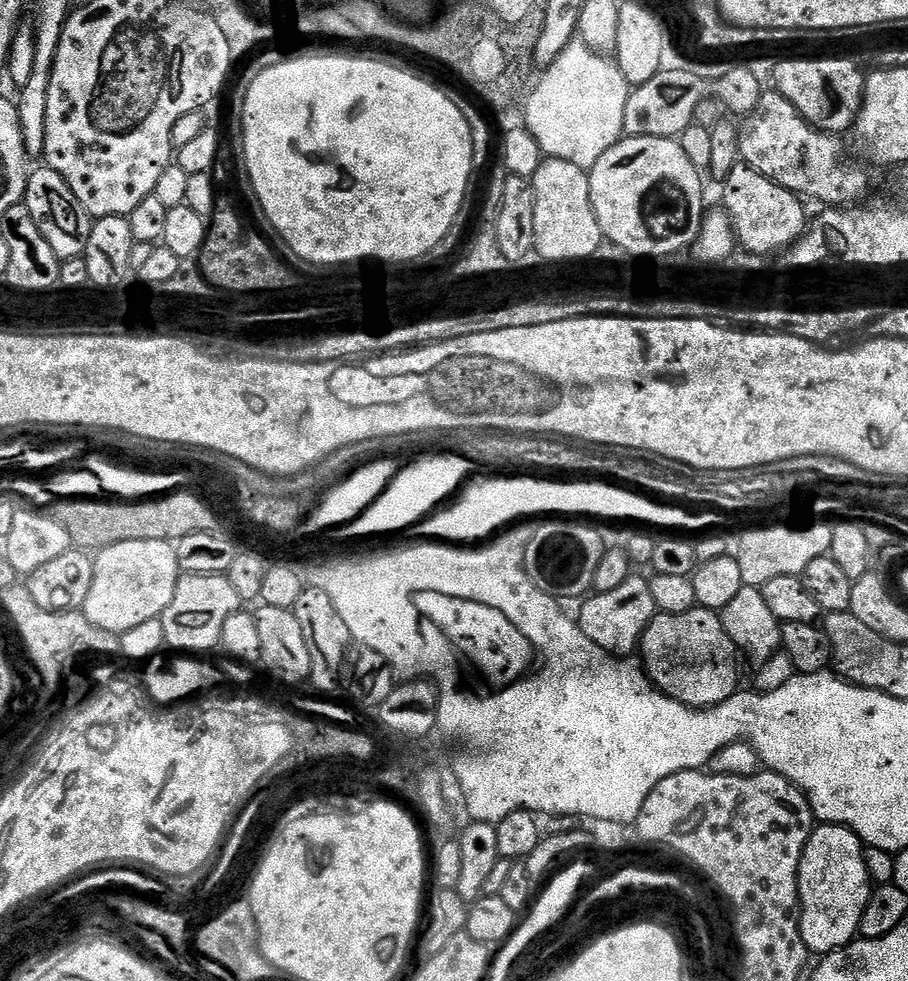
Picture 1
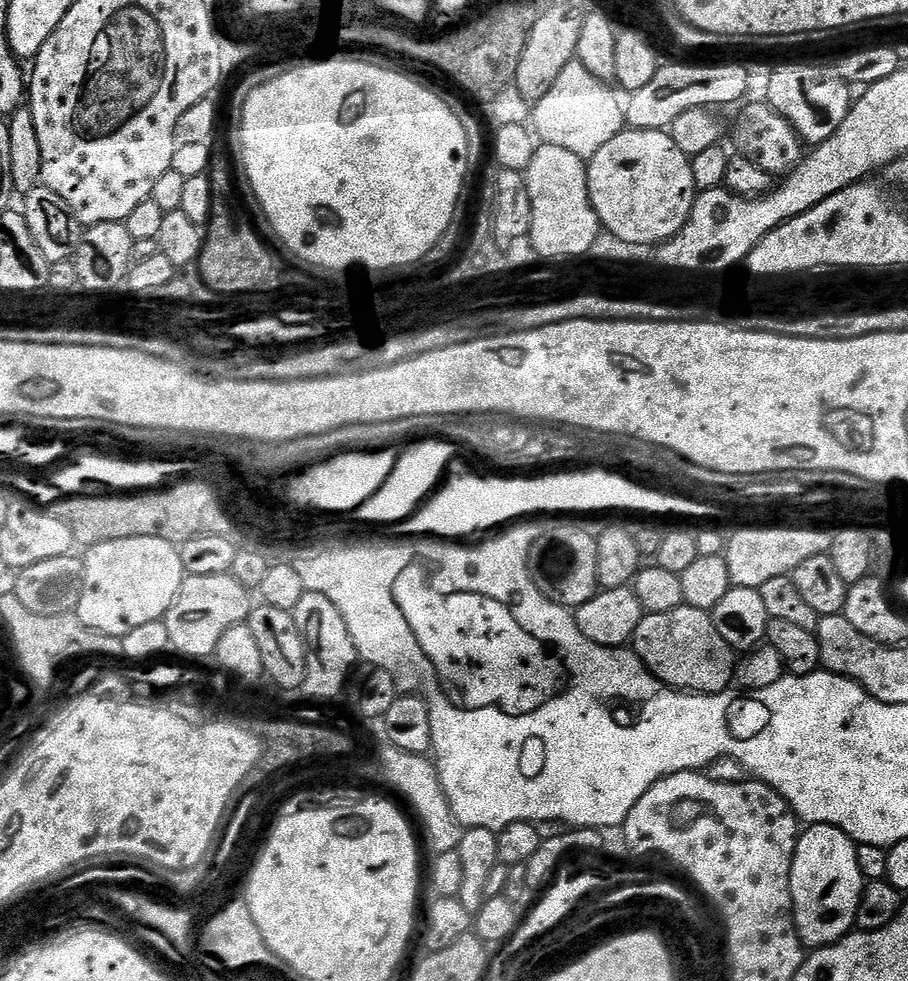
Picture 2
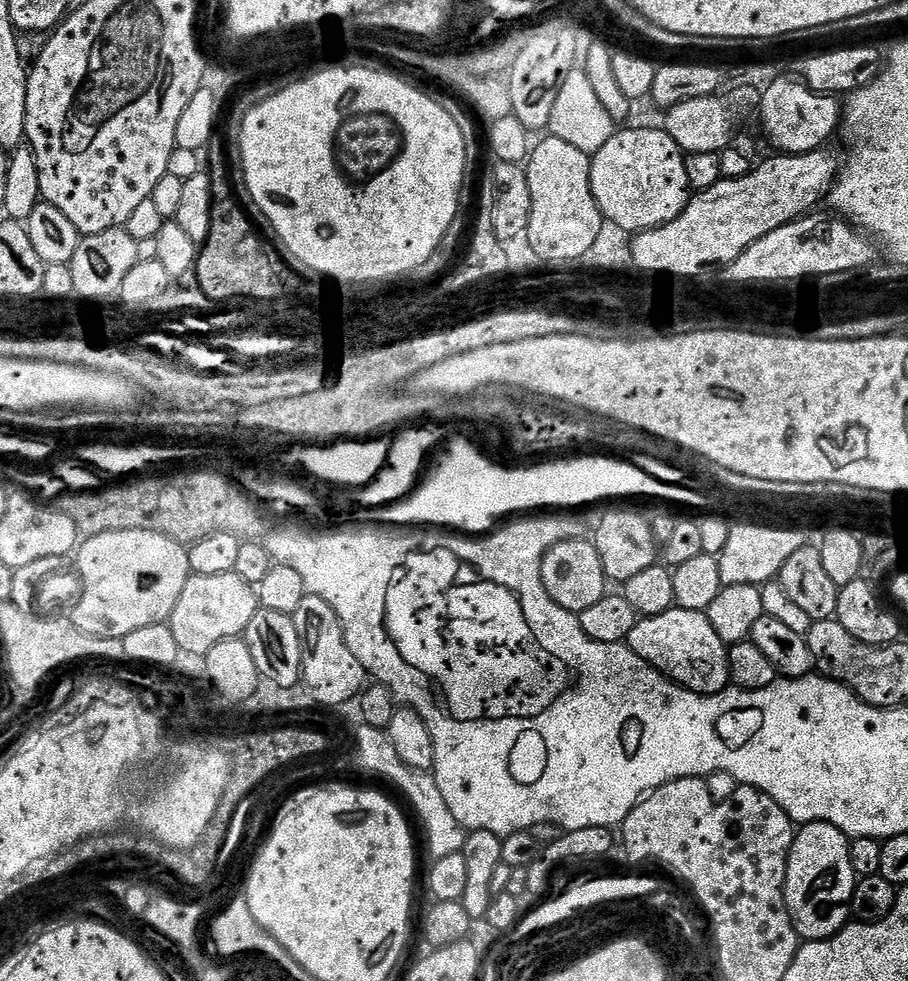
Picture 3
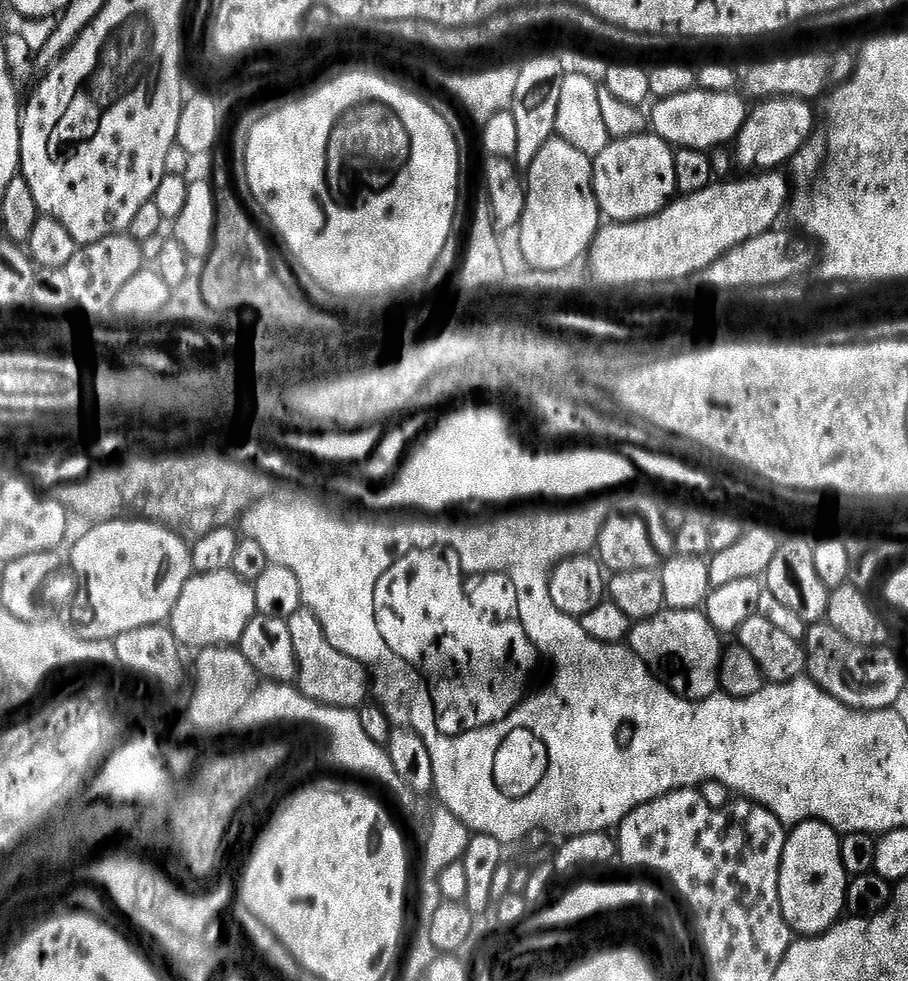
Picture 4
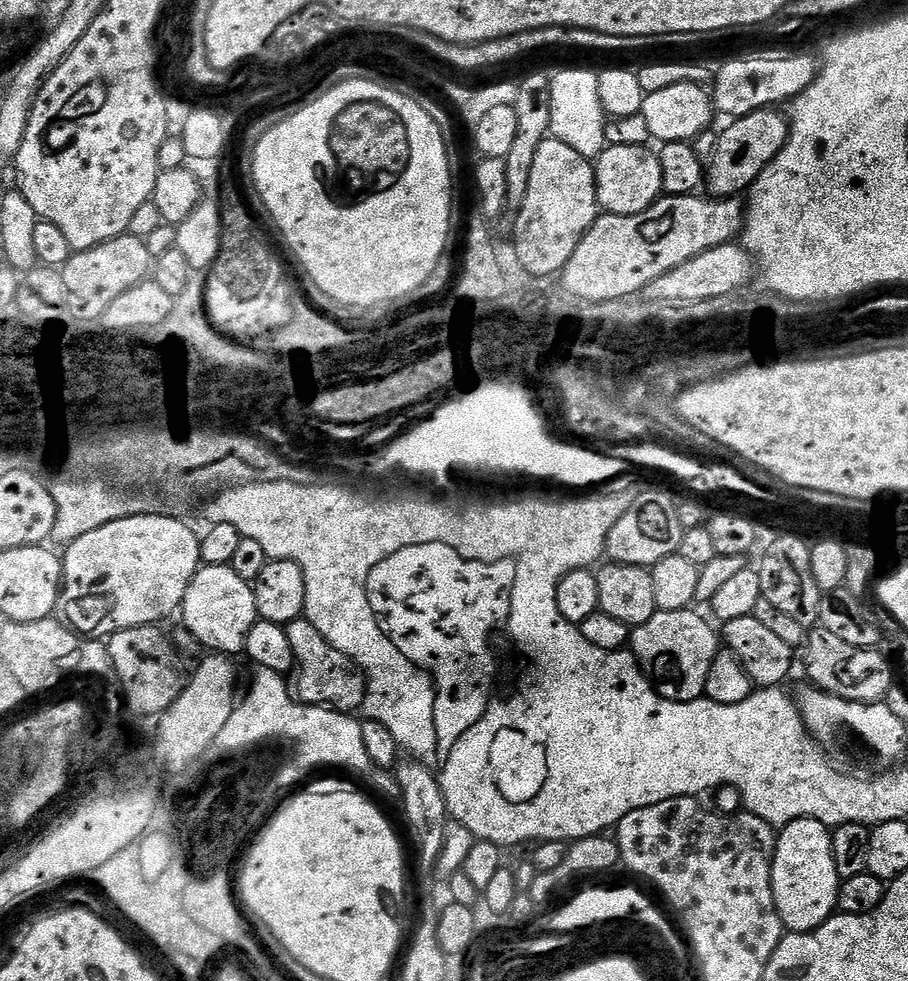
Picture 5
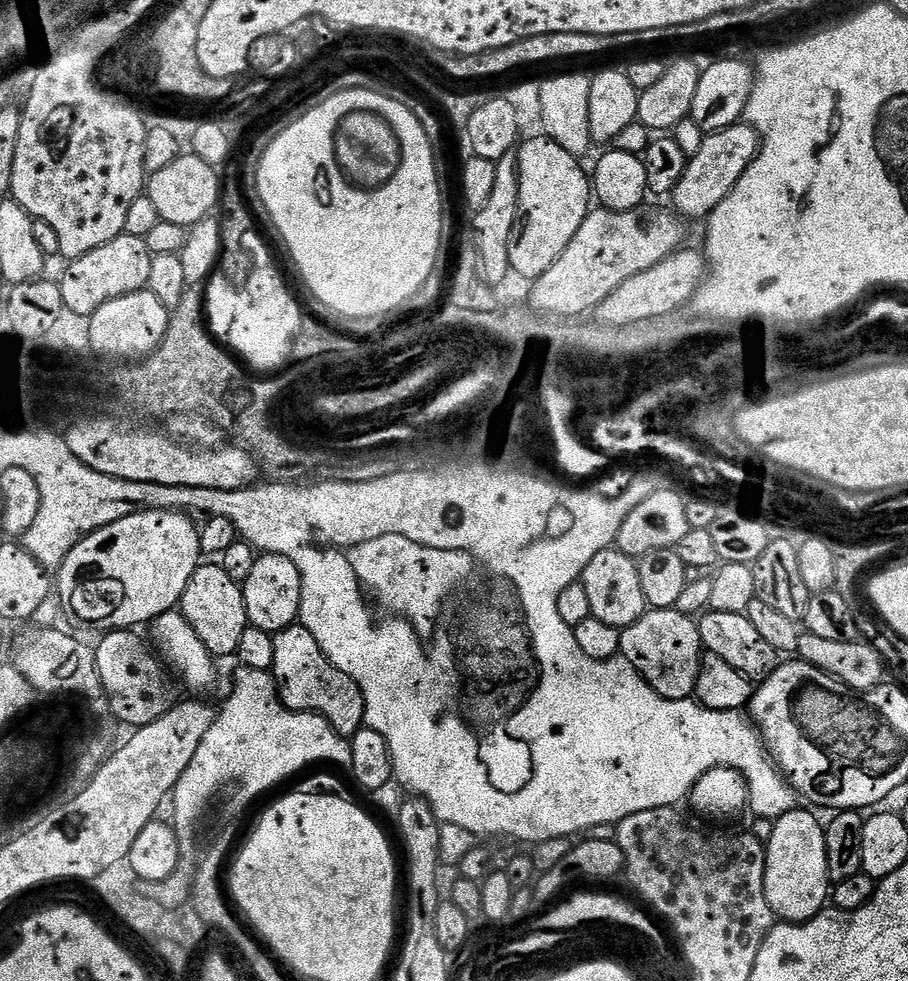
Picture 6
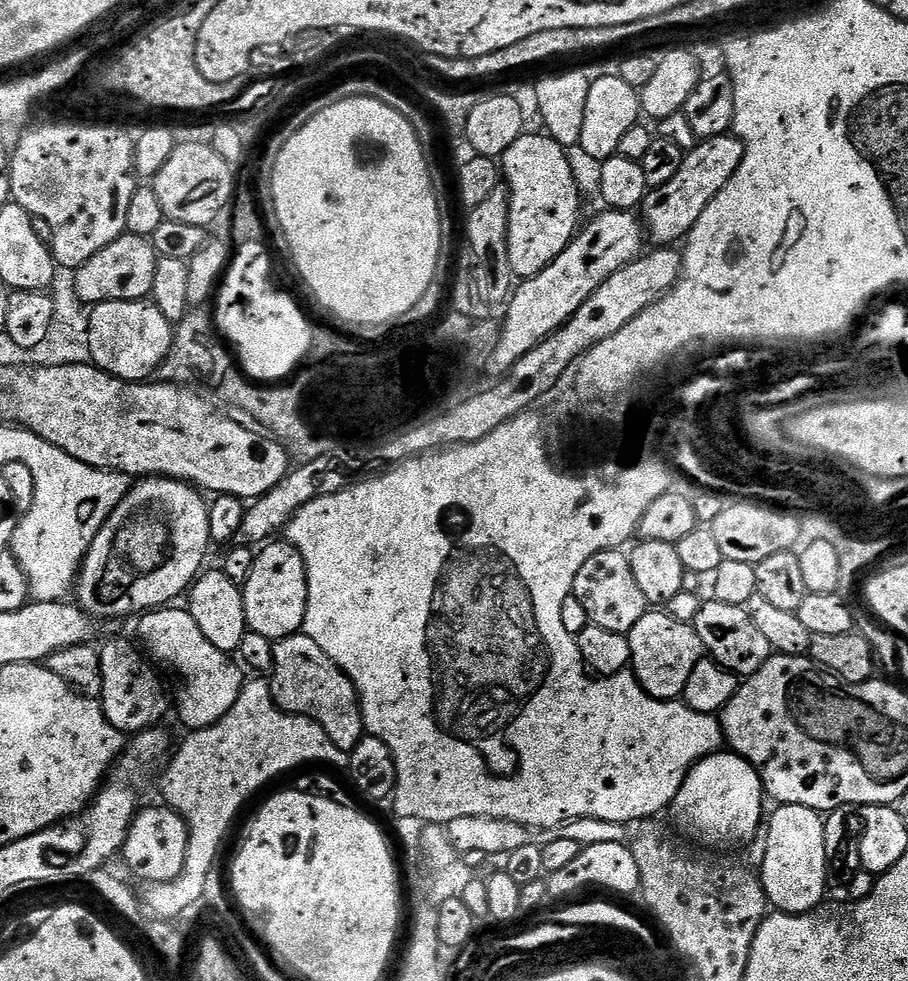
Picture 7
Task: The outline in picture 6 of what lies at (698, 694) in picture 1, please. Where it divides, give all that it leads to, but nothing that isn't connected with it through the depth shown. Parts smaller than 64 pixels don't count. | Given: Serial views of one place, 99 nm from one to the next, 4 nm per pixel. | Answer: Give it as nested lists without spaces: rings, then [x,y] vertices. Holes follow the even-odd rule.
[[[653,608],[621,631],[619,655],[634,662],[634,670],[638,670],[662,698],[686,700],[695,693],[698,670],[706,649],[700,637],[699,623],[693,617],[677,612],[675,608]]]

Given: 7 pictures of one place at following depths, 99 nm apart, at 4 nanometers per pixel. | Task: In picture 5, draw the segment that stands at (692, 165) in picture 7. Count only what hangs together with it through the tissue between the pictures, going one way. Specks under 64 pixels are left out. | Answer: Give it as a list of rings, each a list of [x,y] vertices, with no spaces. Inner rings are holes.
[[[772,108],[735,117],[729,124],[732,125],[725,132],[719,133],[718,146],[706,164],[706,192],[712,198],[736,198],[747,193],[758,174],[762,174],[782,146],[786,146],[790,131],[785,113]]]

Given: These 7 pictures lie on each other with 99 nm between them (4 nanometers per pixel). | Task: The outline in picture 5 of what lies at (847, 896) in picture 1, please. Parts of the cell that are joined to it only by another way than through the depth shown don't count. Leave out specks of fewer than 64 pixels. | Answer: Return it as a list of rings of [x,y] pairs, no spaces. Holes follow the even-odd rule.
[[[795,820],[779,829],[776,837],[776,853],[772,863],[772,889],[774,906],[778,906],[778,914],[788,932],[812,932],[827,922],[837,911],[836,903],[841,883],[838,866],[834,866],[832,832],[827,824],[817,820]]]

